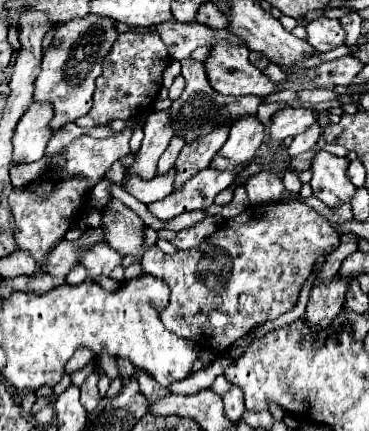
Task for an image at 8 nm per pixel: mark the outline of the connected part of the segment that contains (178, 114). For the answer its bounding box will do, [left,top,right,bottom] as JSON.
[170,58,263,144]

